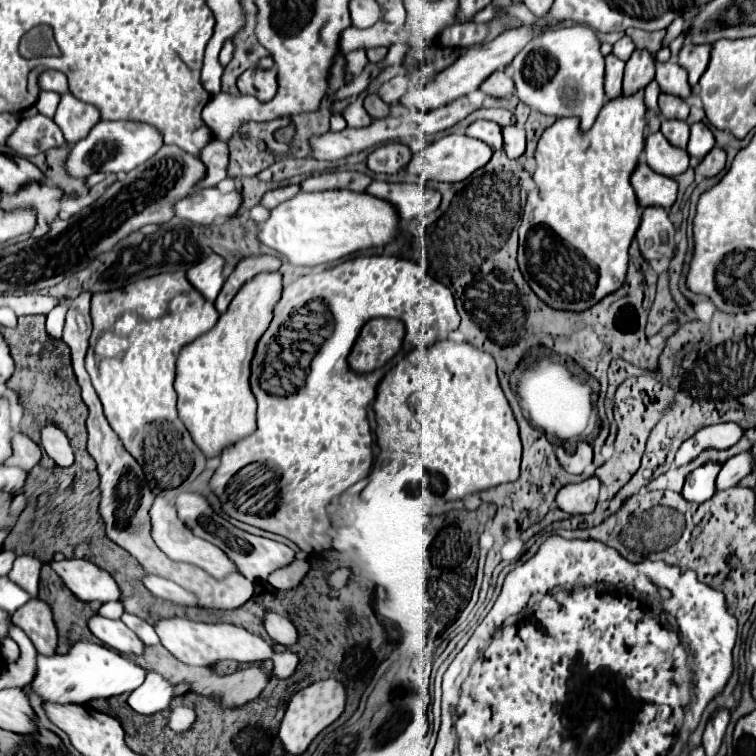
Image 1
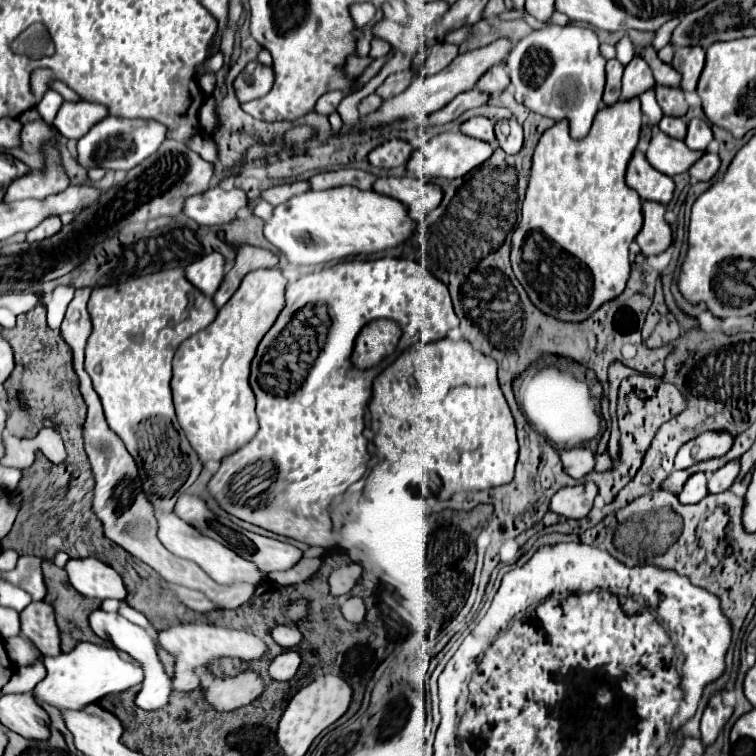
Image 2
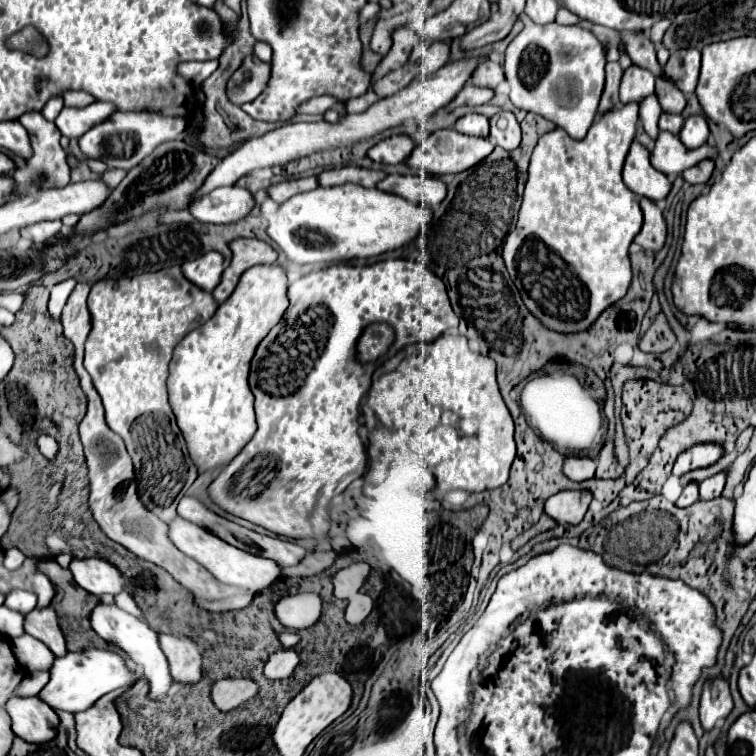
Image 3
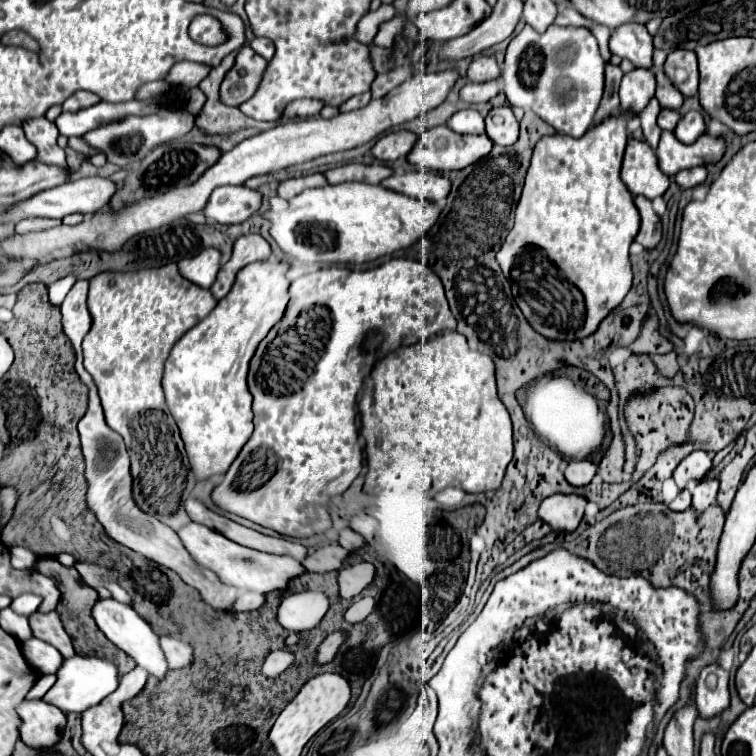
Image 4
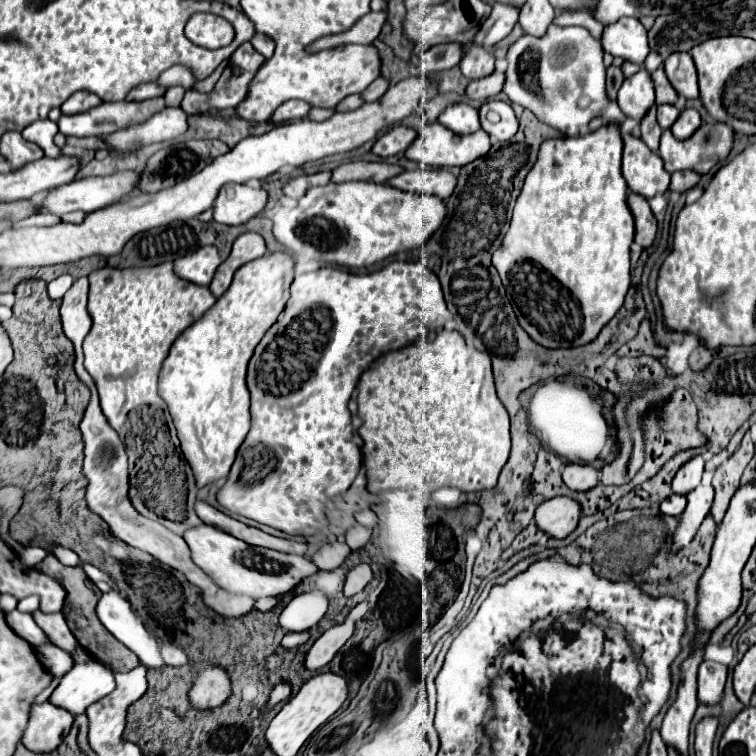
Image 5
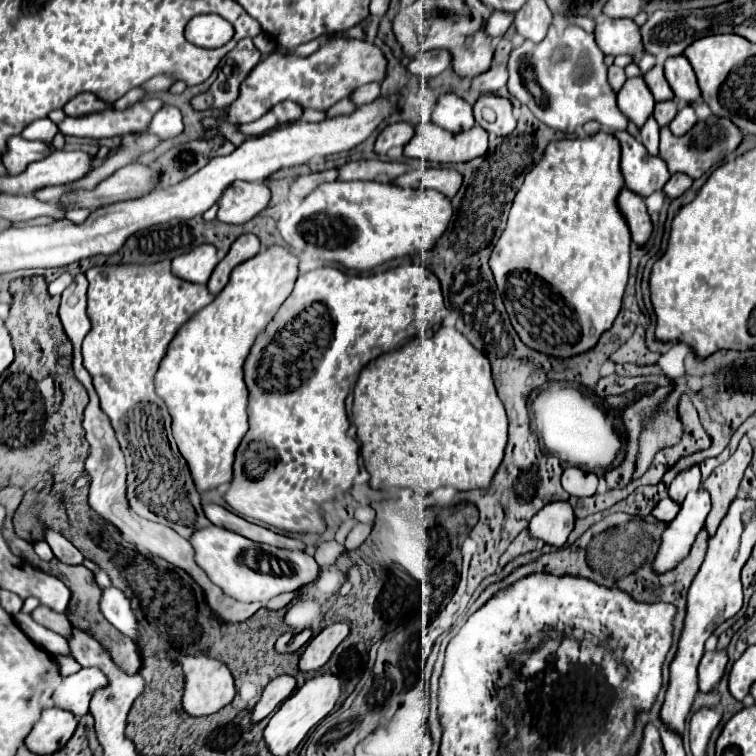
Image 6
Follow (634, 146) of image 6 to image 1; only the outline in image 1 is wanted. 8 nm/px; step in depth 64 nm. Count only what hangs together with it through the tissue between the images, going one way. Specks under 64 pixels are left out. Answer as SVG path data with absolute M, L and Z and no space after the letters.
M640 162L636 172L632 174L632 186L640 208L660 206L670 210L672 204L676 202L676 192L678 192L676 180L652 172L644 162Z

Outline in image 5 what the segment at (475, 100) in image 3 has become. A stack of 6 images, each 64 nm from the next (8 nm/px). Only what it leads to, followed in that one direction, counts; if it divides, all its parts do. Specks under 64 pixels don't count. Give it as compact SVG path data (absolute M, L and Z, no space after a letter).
M494 72L492 76L486 76L482 80L472 80L466 88L466 96L470 100L490 100L494 98L500 90L502 90L502 84L504 84L504 74L500 72Z

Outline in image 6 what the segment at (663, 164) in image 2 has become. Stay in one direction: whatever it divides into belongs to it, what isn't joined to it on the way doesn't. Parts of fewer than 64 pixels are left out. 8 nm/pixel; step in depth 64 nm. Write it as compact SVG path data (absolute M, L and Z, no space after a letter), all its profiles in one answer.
M710 116L708 120L698 122L696 128L692 128L692 132L688 132L686 136L680 136L680 138L672 136L668 126L664 126L660 130L660 158L668 164L670 174L686 172L692 178L700 178L714 164L718 164L726 154L736 150L740 140L742 140L740 130L726 118L718 118L718 116Z

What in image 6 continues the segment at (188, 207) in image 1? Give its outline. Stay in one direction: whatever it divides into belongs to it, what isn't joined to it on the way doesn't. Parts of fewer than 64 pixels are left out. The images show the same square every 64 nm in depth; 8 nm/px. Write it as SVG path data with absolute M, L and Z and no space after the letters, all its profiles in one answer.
M234 182L218 200L218 220L226 224L244 224L260 214L270 202L270 190L262 182Z

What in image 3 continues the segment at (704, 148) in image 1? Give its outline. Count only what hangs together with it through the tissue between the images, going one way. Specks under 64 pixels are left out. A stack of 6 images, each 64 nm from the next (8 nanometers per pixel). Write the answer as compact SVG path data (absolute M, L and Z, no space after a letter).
M690 116L680 132L680 140L684 142L686 148L700 148L702 144L708 142L708 136L710 128L704 116Z

